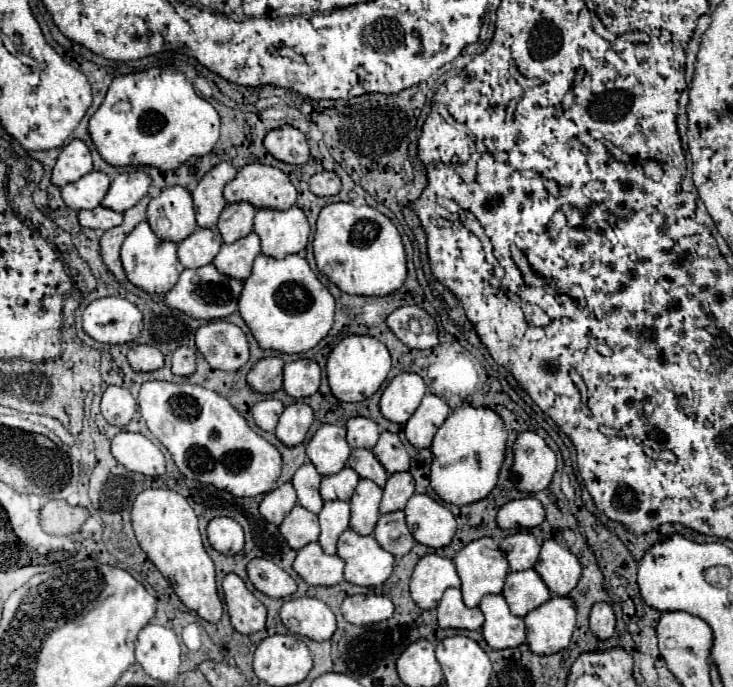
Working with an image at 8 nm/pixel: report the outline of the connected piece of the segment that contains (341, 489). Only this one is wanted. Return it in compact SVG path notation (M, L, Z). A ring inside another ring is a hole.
M350 466L342 468L336 474L324 476L322 486L320 486L322 500L350 500L358 480L360 480L360 476Z

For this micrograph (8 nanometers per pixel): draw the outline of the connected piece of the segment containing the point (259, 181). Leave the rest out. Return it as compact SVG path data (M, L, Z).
M250 162L224 186L224 198L228 204L248 200L256 208L286 210L296 204L298 196L294 184L280 168Z

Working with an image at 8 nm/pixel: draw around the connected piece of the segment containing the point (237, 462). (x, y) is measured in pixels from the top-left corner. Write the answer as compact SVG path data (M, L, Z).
M152 380L142 384L138 394L138 406L146 420L148 430L166 446L166 450L172 454L178 470L184 476L198 480L202 484L212 484L216 488L228 490L238 498L266 494L274 488L282 470L280 452L248 426L246 418L228 402L228 398L200 384L190 384L190 382L174 384L174 382Z

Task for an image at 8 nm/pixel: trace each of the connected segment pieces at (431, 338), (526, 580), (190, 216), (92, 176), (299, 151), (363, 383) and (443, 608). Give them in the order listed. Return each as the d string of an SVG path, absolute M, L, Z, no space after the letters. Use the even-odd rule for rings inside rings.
M404 306L394 310L386 324L410 348L434 348L438 344L438 326L434 318L420 306Z
M534 568L510 572L502 590L510 610L516 616L526 616L532 608L538 608L550 598L550 590Z
M184 186L162 190L162 194L148 204L148 222L162 240L184 240L196 230L192 194Z
M92 170L80 180L64 186L62 198L74 210L92 210L104 200L106 192L110 190L110 184L112 180L108 178L108 174Z
M280 126L266 134L266 150L286 164L306 164L310 158L310 146L306 136L294 126Z
M346 336L328 356L328 384L332 394L344 402L360 402L370 398L386 380L390 372L390 352L388 348L374 336Z
M448 588L436 608L438 624L442 628L478 630L484 624L484 614L480 608L468 608L462 602L460 588Z

